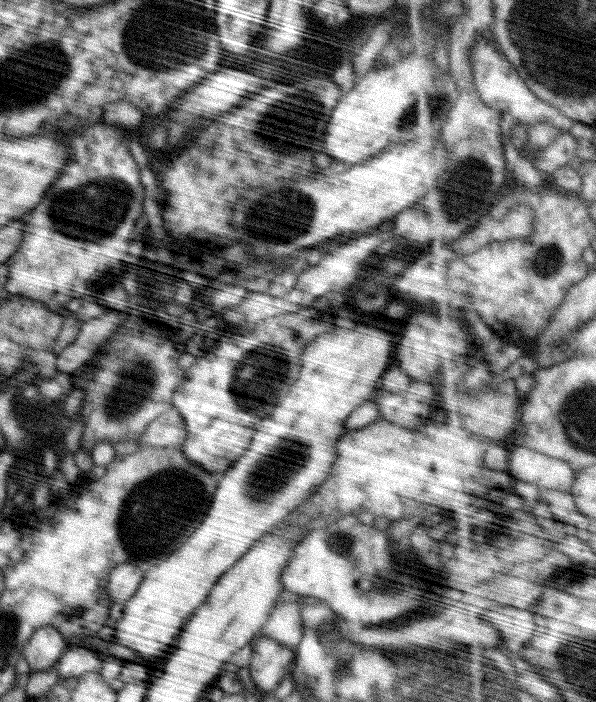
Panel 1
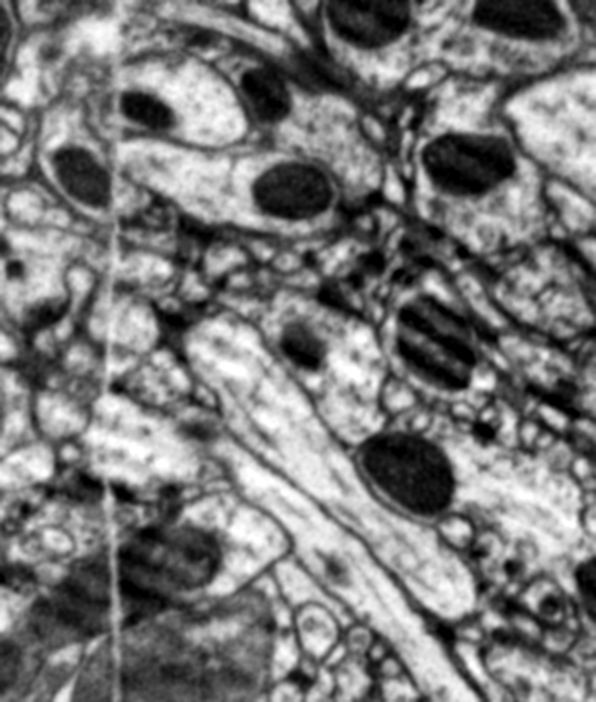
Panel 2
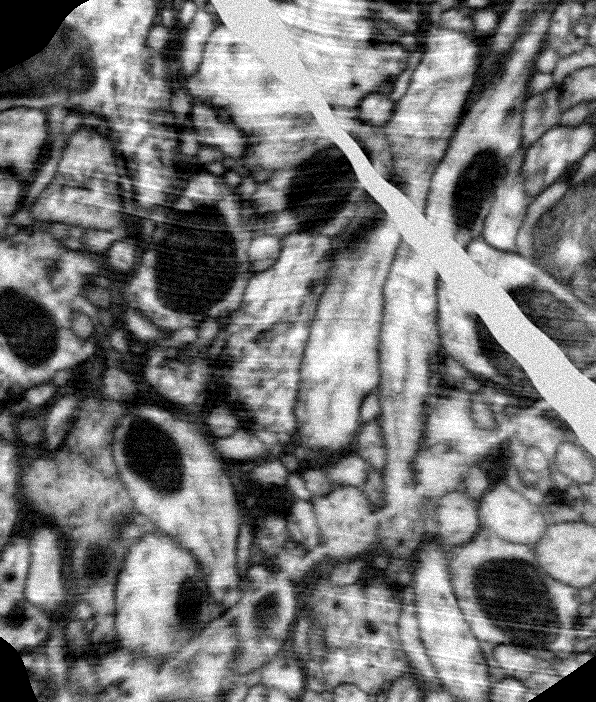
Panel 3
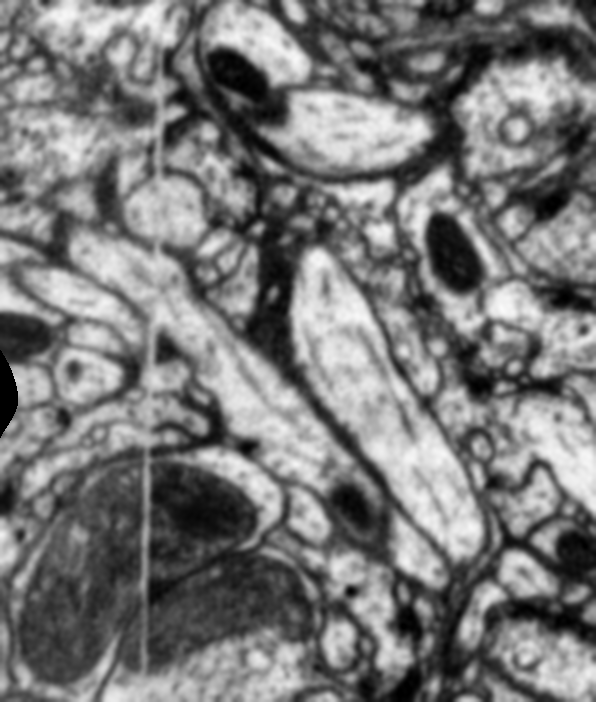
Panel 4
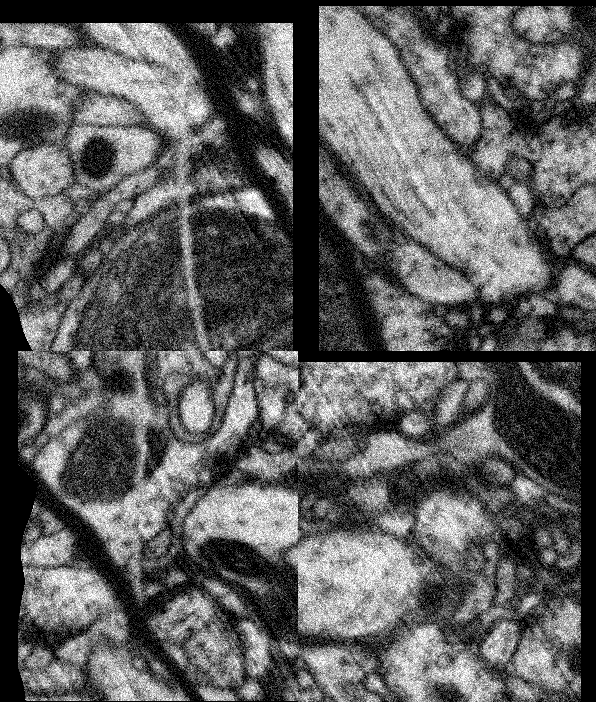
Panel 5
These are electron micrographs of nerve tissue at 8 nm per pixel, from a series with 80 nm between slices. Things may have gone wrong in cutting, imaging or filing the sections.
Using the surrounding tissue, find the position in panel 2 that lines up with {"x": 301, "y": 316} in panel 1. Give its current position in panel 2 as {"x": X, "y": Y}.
{"x": 261, "y": 292}

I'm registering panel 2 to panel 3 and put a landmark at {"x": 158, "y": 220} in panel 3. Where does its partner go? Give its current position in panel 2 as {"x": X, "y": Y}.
{"x": 481, "y": 339}

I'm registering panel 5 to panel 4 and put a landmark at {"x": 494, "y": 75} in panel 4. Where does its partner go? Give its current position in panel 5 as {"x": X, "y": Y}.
{"x": 437, "y": 506}

